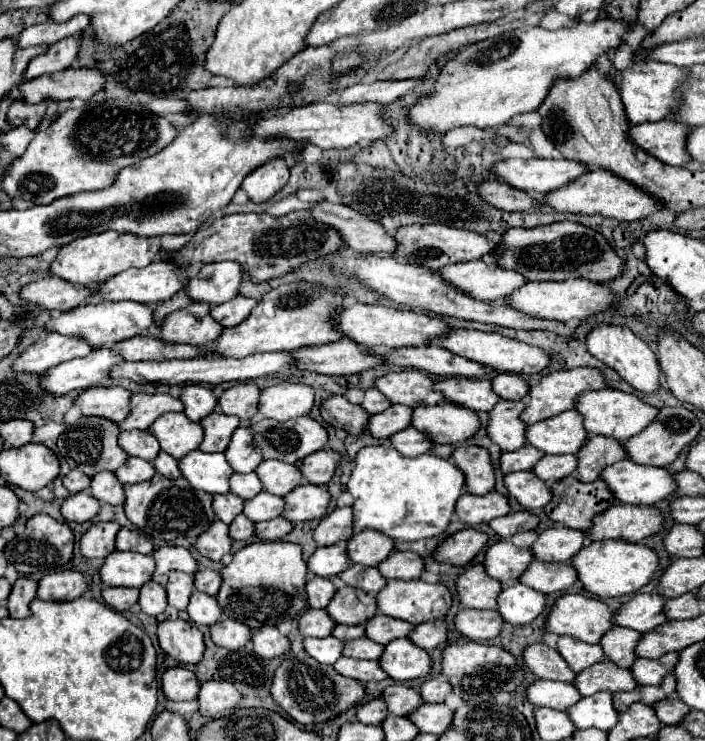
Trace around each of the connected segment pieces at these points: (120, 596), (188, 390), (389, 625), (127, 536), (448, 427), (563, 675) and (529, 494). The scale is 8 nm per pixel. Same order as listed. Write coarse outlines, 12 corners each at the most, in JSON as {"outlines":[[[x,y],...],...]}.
{"outlines":[[[104,587],[104,601],[128,611],[138,601],[138,589]],[[204,385],[184,387],[180,399],[186,417],[204,419],[218,397]],[[376,613],[366,623],[368,639],[388,645],[408,637],[412,623]],[[122,527],[116,537],[118,551],[154,553],[142,531]],[[416,407],[412,425],[434,443],[458,445],[478,433],[472,409]],[[526,647],[524,663],[540,679],[572,683],[576,673],[556,649]],[[532,471],[508,473],[506,489],[524,509],[552,499],[550,487]]]}

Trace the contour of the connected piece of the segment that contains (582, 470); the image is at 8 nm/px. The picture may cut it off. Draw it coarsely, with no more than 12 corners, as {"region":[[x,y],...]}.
{"region":[[590,435],[578,453],[578,481],[596,481],[626,459],[618,439]]}

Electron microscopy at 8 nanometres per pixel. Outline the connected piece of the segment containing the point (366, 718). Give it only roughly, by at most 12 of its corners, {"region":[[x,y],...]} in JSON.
{"region":[[384,699],[358,707],[358,721],[380,725],[388,717]]}

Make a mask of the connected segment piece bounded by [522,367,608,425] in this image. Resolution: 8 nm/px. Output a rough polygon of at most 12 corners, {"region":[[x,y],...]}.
{"region":[[600,369],[554,371],[530,389],[528,425],[574,409],[584,391],[606,389]]}

